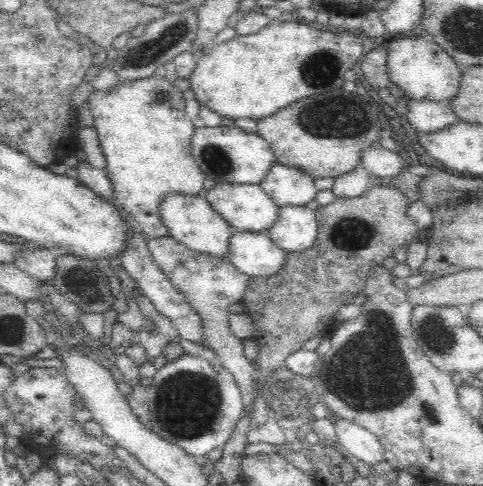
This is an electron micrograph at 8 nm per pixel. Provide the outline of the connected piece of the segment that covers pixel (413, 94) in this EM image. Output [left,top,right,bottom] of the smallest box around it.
[386,33,463,104]

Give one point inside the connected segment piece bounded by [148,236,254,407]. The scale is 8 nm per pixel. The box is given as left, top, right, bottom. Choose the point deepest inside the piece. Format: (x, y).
(210, 286)

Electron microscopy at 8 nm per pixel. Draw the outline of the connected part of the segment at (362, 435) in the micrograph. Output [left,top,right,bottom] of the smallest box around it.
[333,418,385,466]

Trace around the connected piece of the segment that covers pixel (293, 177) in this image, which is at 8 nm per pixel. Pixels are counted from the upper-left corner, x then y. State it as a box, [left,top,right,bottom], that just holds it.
[260,162,316,209]

